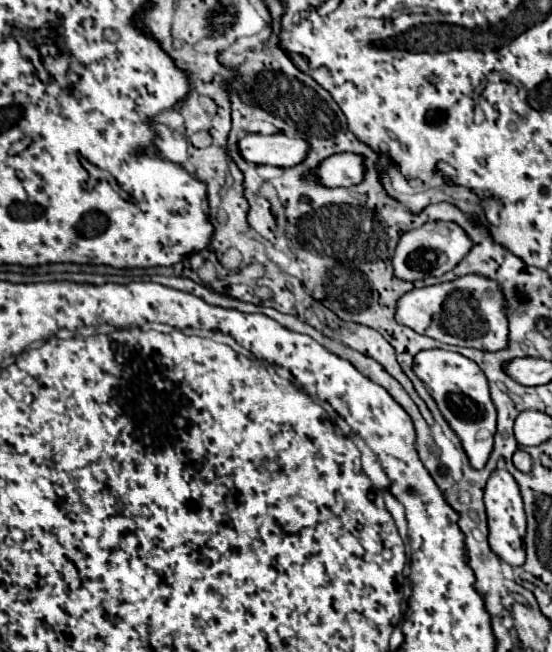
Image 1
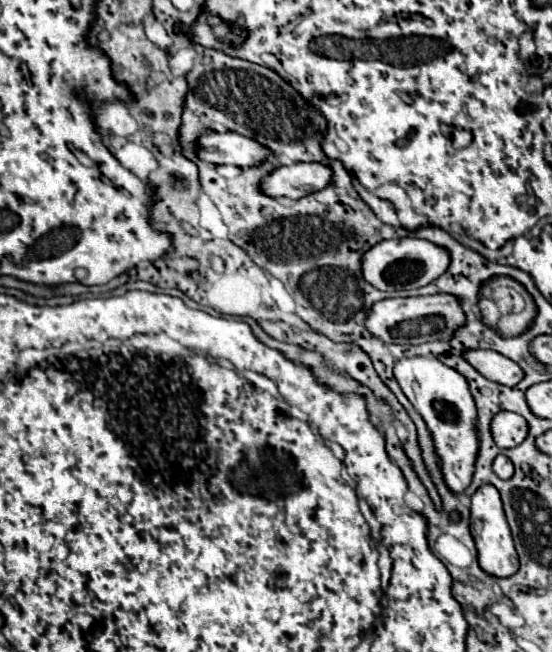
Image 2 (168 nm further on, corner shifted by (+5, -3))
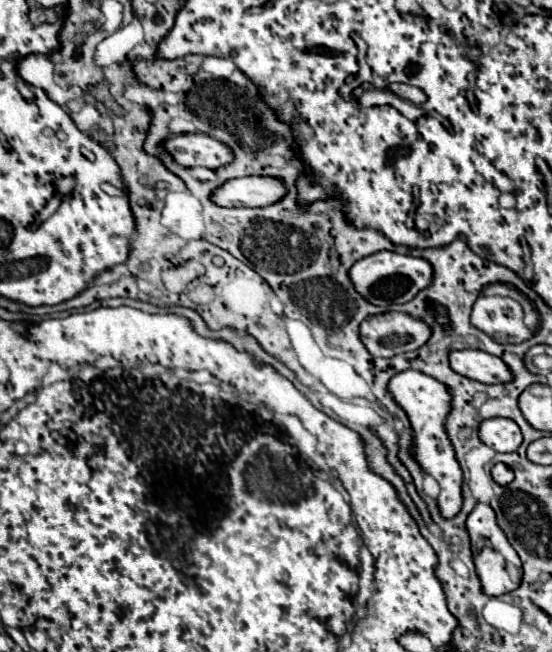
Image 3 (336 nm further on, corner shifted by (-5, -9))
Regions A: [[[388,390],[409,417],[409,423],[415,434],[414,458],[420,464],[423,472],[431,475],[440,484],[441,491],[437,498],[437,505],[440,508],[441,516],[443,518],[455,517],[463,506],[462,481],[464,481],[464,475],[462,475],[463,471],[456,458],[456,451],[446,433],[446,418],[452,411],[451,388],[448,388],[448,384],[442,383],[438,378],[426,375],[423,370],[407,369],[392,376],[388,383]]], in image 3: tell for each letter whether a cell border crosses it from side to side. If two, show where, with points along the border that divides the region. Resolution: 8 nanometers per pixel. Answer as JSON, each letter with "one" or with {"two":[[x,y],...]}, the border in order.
{"A":"one"}

